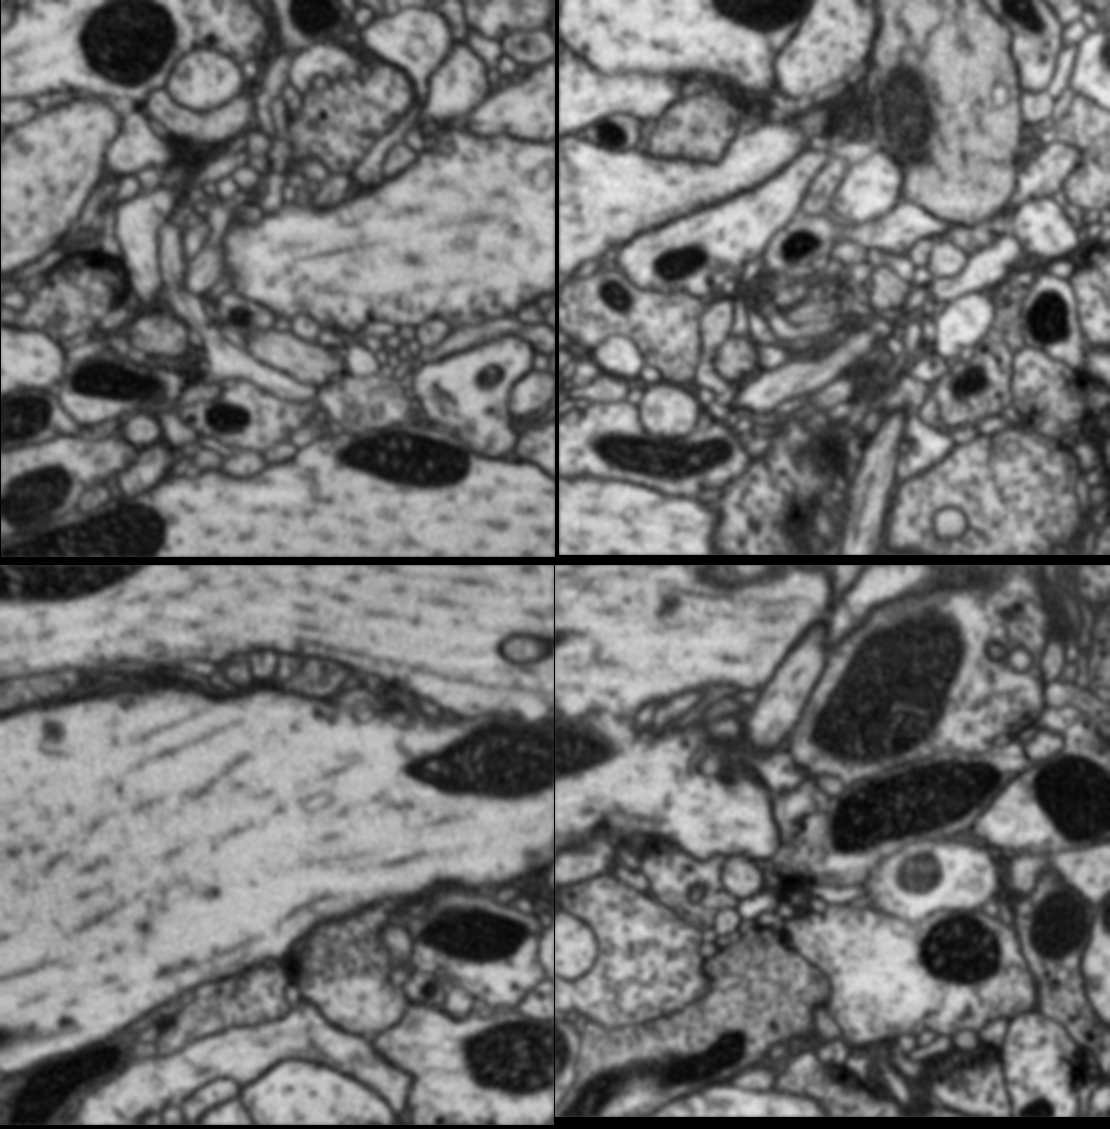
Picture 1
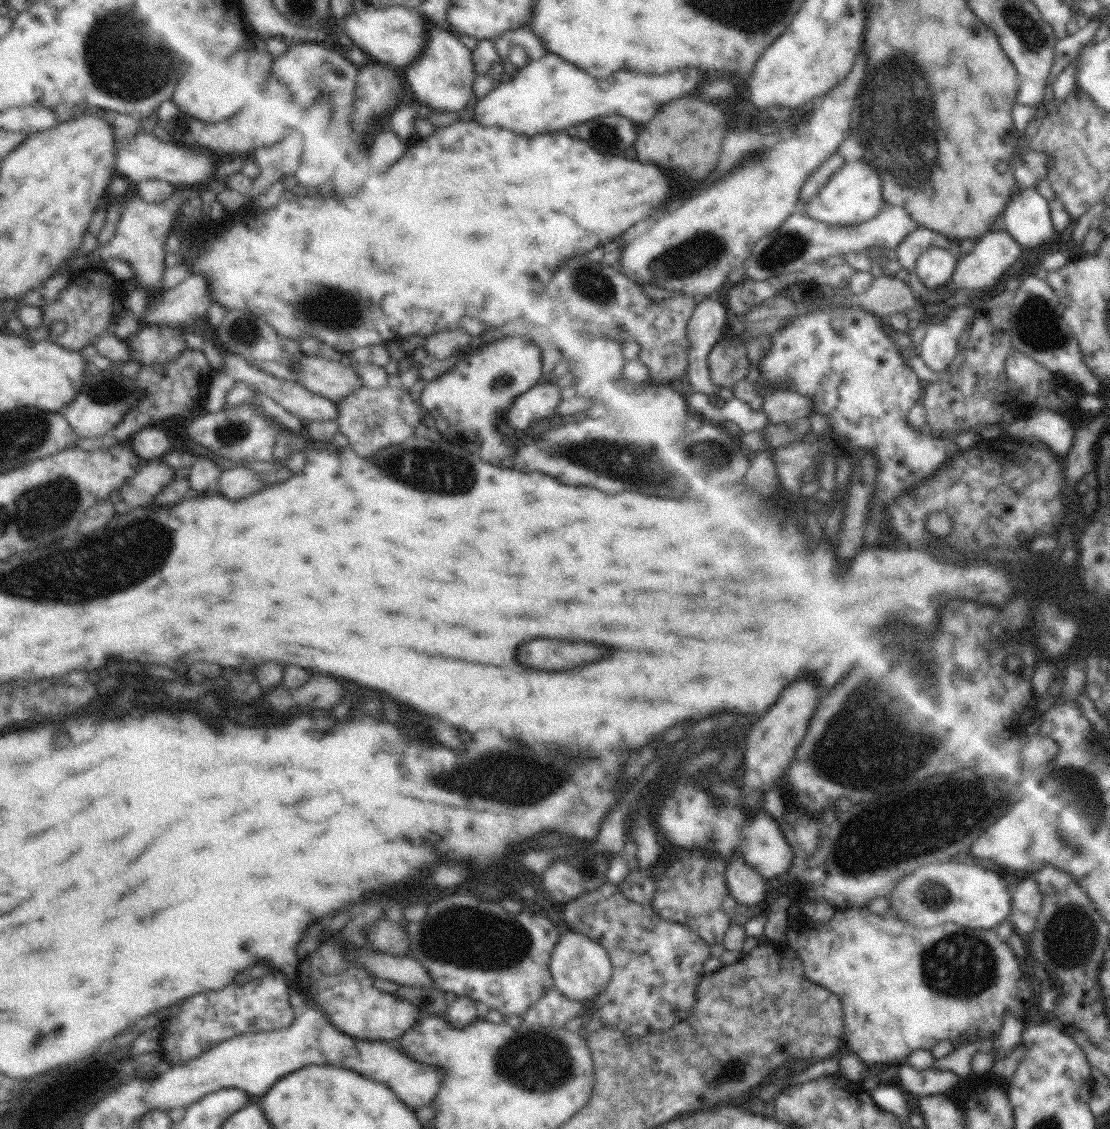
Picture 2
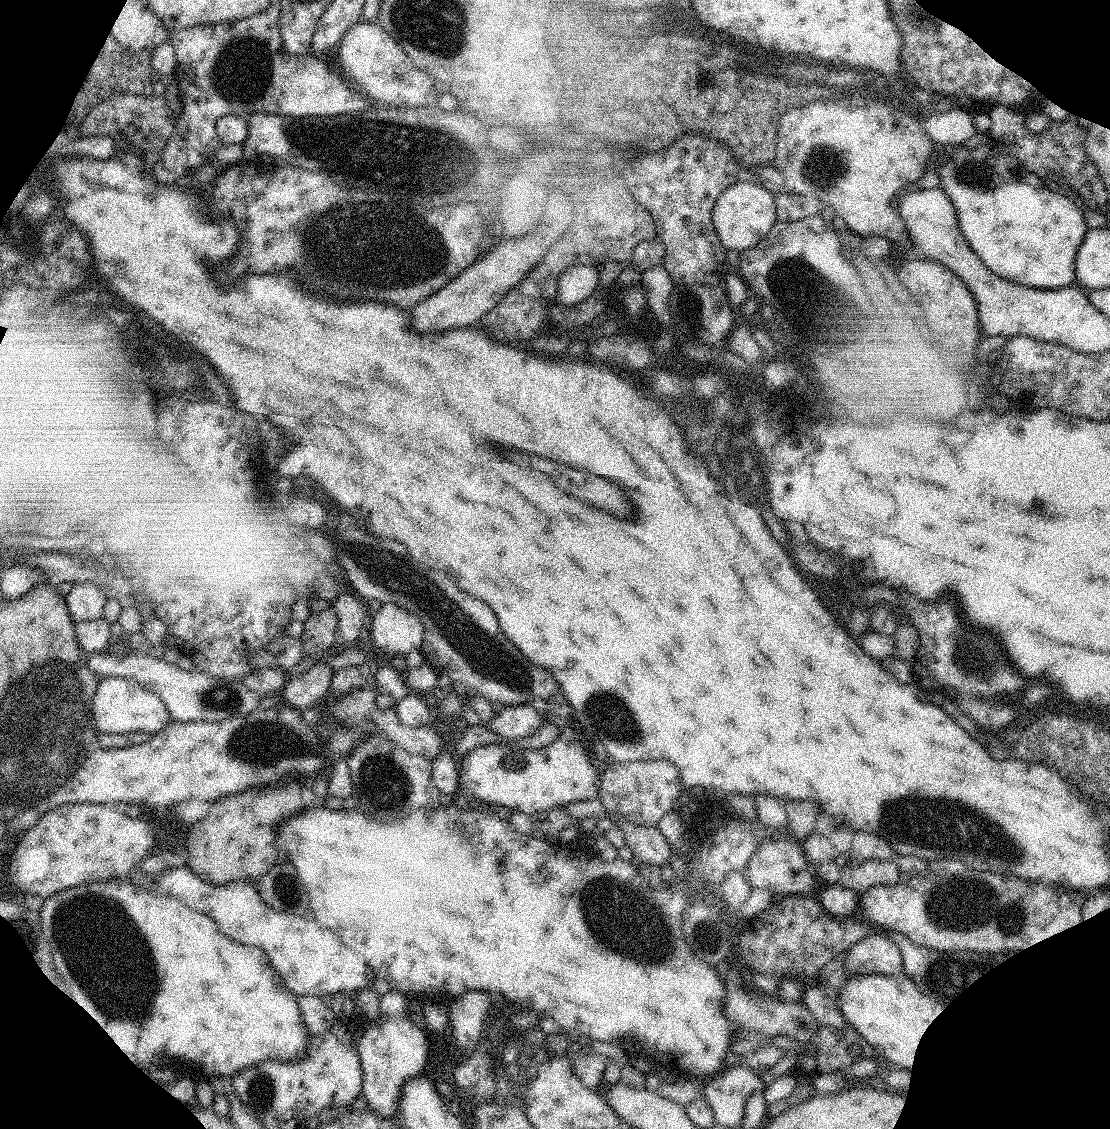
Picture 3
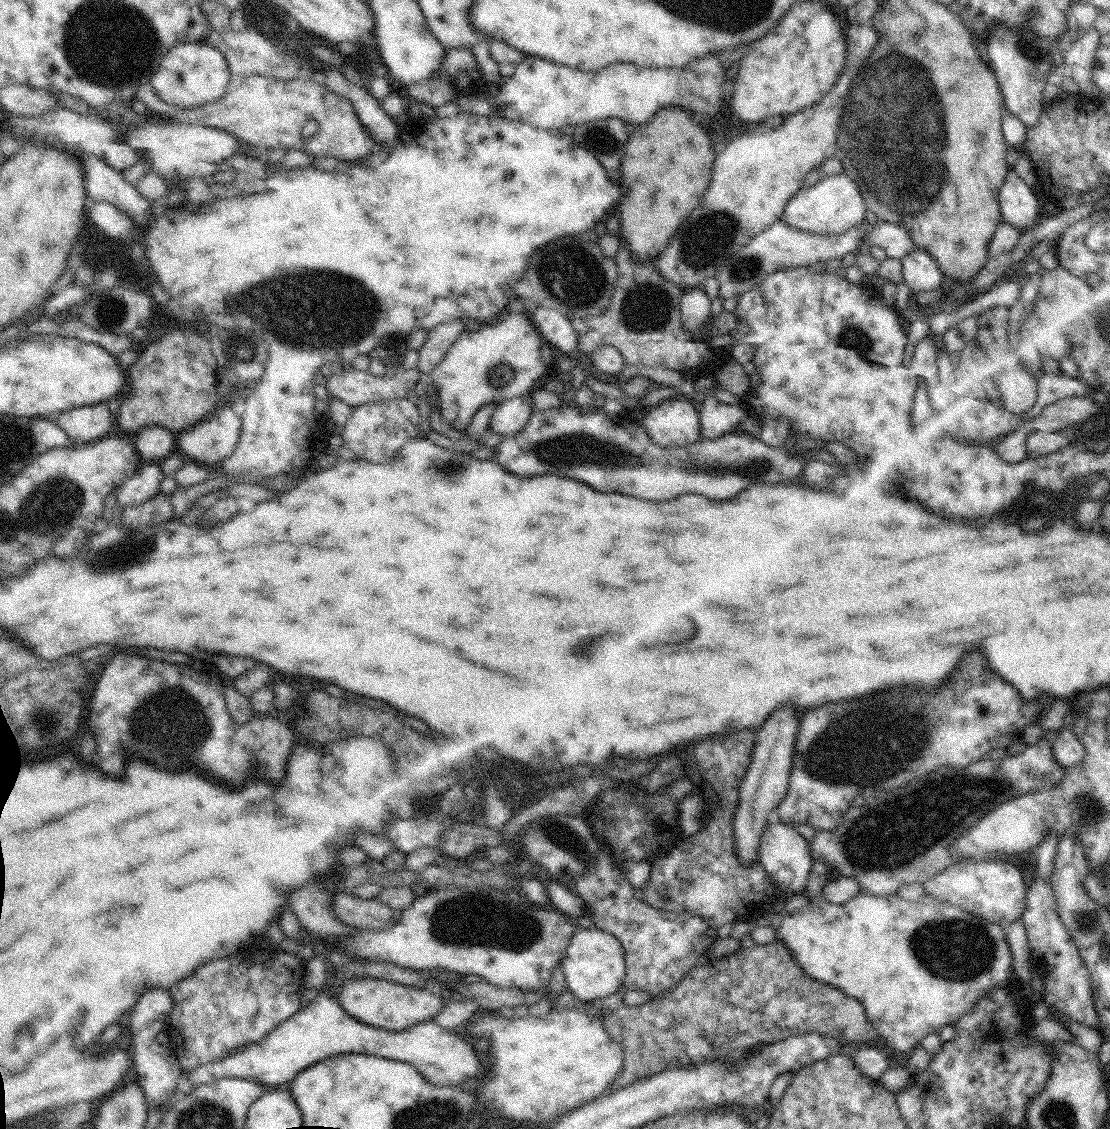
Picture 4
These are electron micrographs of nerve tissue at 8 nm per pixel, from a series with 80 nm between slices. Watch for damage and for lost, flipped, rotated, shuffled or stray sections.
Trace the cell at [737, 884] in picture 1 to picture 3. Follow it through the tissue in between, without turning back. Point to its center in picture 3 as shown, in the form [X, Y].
[460, 301]

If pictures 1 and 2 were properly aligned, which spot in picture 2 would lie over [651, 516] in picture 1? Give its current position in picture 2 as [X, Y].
[654, 532]

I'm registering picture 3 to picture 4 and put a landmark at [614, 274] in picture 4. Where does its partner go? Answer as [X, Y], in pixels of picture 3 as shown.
[347, 770]

